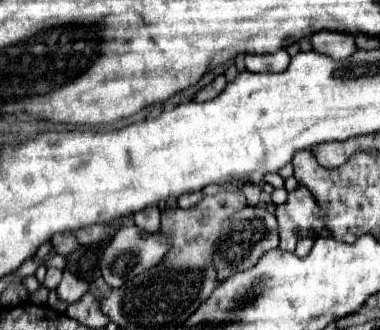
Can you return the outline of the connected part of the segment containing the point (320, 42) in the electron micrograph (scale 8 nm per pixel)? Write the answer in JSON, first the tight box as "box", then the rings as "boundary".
{"box":[311,30,357,60],"boundary":[[[321,30],[311,36],[313,50],[319,54],[327,54],[335,60],[349,58],[357,46],[355,46],[355,34],[349,32],[331,32],[331,30]]]}

